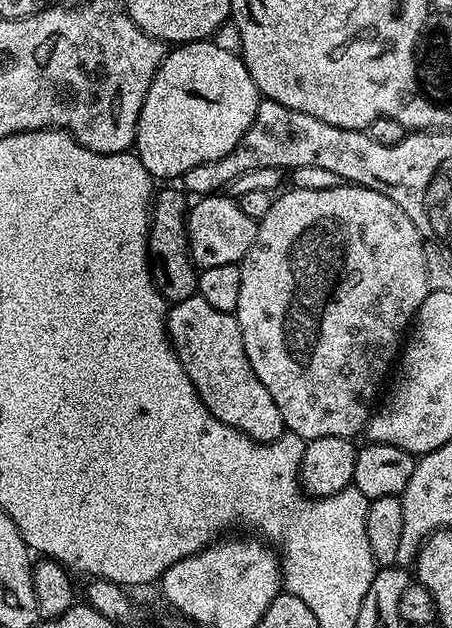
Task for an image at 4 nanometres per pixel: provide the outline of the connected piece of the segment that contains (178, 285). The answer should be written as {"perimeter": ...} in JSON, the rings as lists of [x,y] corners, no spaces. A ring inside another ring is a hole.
{"perimeter":[[[164,185],[161,187],[164,188],[162,188],[161,191],[159,188],[159,190],[155,192],[154,202],[150,212],[150,222],[148,225],[148,257],[152,264],[152,277],[153,279],[156,280],[156,288],[160,290],[161,295],[163,295],[164,298],[168,300],[169,304],[174,304],[174,303],[180,303],[184,299],[189,299],[191,295],[197,294],[196,280],[198,278],[198,268],[196,264],[192,262],[192,254],[190,253],[190,249],[188,248],[188,213],[190,210],[189,196],[185,194],[183,190],[177,189],[177,191],[175,191],[175,189],[172,188],[175,186],[172,185]]]}

